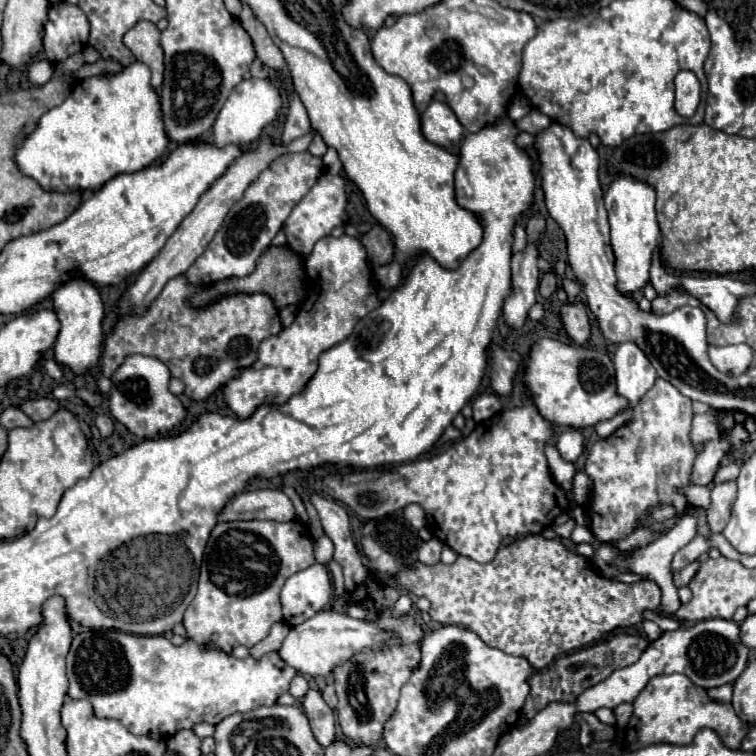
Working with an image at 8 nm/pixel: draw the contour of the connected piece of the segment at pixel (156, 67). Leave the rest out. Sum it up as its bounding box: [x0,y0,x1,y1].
[123,22,165,90]

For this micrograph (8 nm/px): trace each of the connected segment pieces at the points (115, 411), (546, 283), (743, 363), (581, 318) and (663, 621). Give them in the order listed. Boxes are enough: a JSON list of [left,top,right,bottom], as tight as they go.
[[109,354,187,438],[539,272,557,298],[709,344,753,376],[559,304,589,344],[645,612,685,632]]

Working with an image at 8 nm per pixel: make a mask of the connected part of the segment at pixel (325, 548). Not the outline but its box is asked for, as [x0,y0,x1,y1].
[315,536,333,566]

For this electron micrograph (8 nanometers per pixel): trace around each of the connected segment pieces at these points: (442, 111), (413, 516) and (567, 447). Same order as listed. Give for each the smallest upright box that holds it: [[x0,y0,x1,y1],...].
[[421,102,463,150],[403,504,425,528],[557,430,583,464]]

